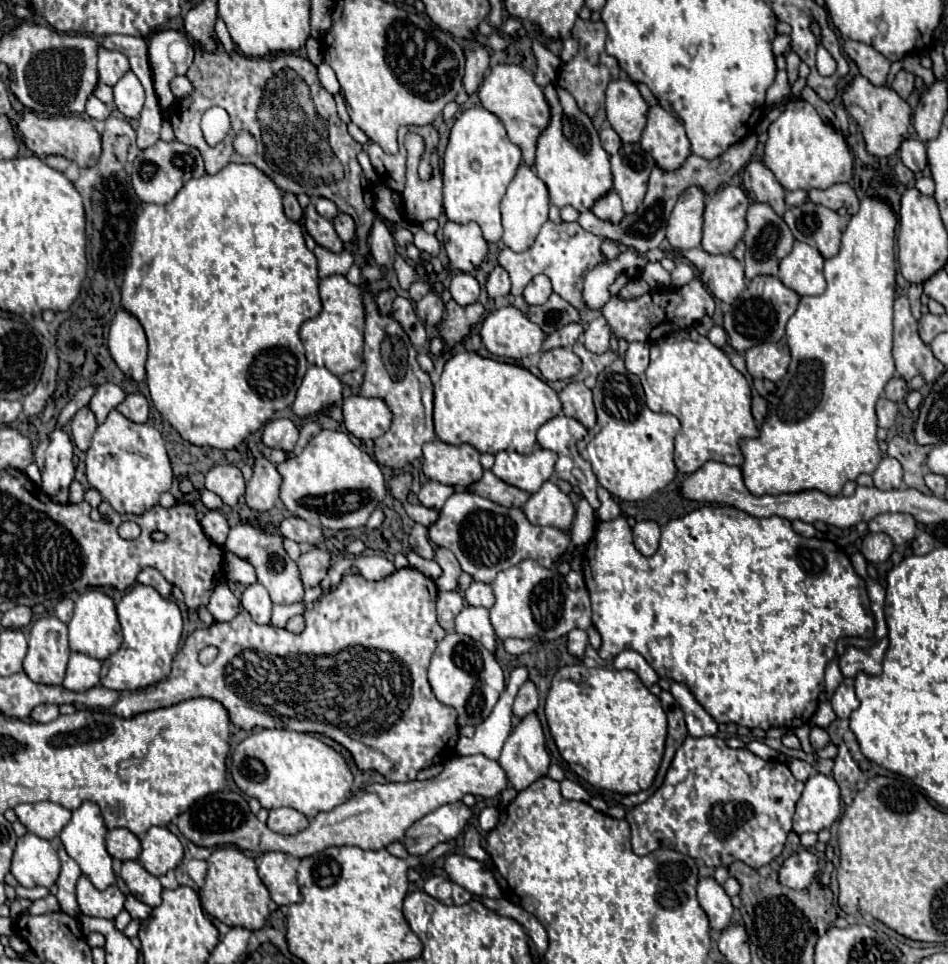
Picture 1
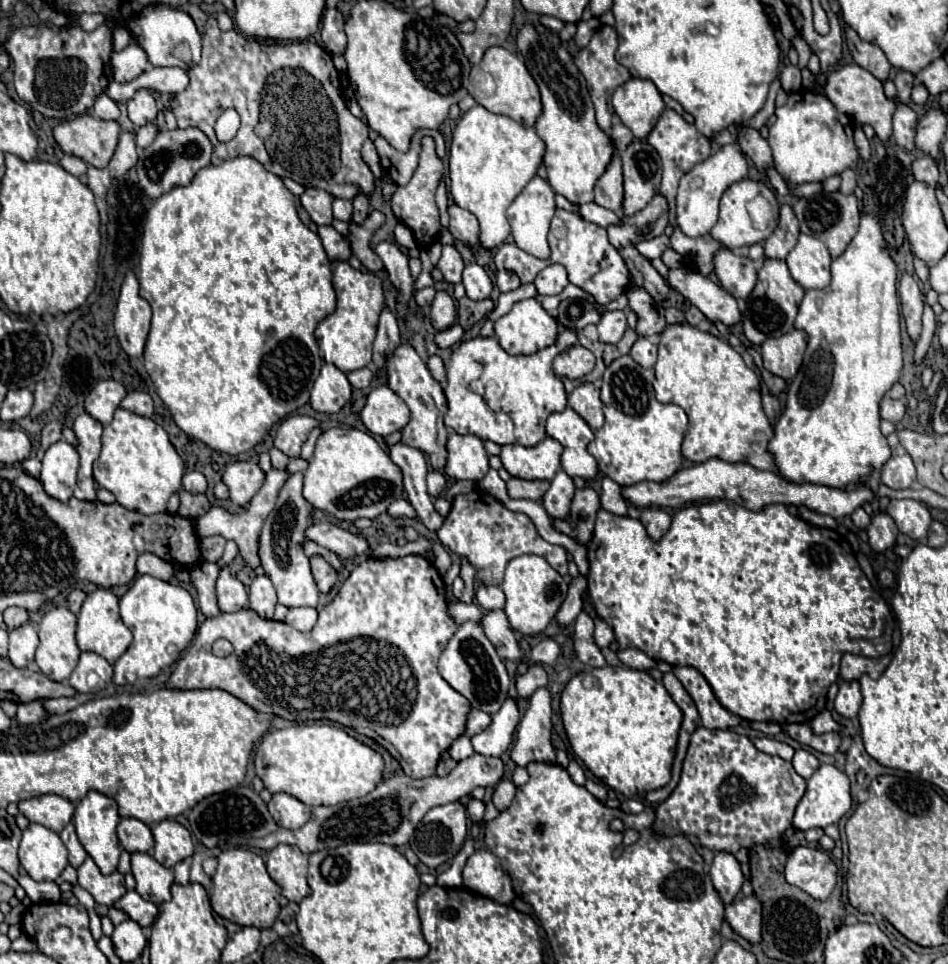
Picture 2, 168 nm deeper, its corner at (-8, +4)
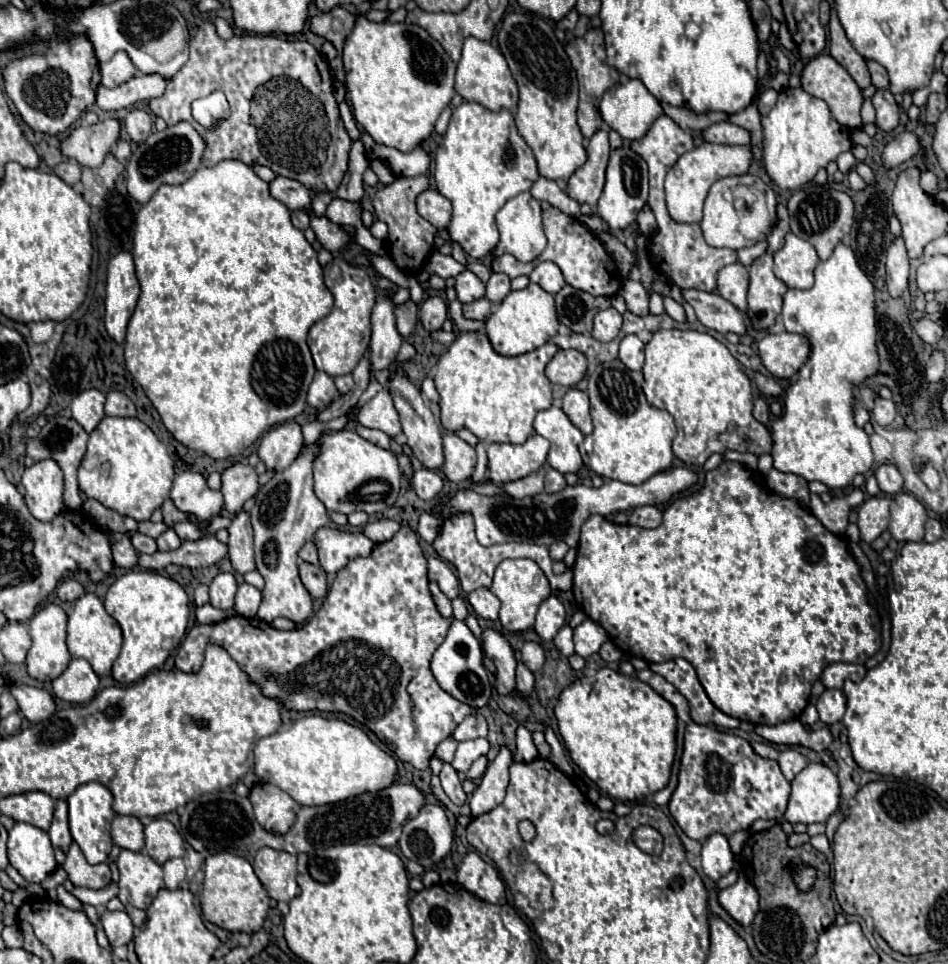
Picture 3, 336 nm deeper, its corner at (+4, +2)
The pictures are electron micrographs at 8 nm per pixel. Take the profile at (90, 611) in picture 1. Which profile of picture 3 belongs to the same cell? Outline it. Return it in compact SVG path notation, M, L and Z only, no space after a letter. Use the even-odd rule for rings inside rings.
M84 593L76 605L74 611L68 617L68 635L66 635L68 651L72 657L86 659L96 675L108 675L114 659L120 653L122 647L122 629L120 625L104 611L104 603L94 593Z

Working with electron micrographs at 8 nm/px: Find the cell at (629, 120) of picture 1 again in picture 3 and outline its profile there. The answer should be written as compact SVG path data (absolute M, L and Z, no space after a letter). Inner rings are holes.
M628 79L604 93L600 113L604 123L618 131L622 139L634 141L646 135L650 123L662 115L662 107L640 79Z

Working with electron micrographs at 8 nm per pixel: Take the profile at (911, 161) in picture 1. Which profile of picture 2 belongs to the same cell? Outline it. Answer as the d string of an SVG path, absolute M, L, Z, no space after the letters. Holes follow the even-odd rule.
M898 101L892 125L894 125L894 133L892 133L894 141L900 147L912 151L914 149L914 135L916 135L916 113L908 105Z

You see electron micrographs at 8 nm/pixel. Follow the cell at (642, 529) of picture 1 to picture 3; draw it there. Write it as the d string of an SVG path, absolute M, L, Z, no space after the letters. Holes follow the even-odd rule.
M644 505L644 507L636 507L628 519L630 525L638 525L644 529L656 529L662 523L662 513L656 507Z

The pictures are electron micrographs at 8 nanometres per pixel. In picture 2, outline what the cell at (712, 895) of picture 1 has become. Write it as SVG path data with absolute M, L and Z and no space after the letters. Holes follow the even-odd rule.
M722 851L714 855L710 877L724 903L730 903L736 897L736 893L740 893L740 887L744 881L744 875L736 857L732 853L722 853Z

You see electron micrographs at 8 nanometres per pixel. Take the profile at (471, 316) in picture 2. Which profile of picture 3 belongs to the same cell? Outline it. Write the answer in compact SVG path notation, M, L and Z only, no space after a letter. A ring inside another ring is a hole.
M486 297L464 305L464 317L466 319L480 319L480 321L484 321L490 313L492 313L492 303Z

